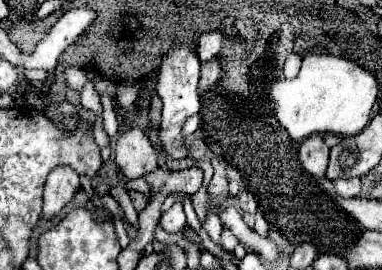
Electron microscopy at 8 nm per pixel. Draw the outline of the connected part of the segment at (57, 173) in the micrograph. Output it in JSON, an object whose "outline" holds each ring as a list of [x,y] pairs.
{"outline":[[[68,167],[52,169],[44,187],[42,219],[46,221],[54,219],[74,199],[78,189],[80,189],[80,179],[72,169]]]}

